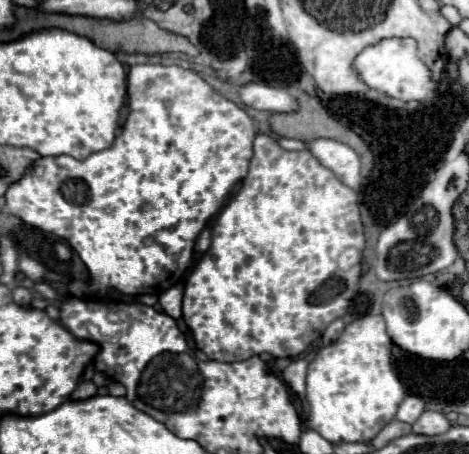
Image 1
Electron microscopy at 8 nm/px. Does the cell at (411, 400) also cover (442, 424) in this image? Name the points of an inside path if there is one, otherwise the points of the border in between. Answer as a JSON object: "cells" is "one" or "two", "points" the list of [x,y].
{"cells":"two","points":[[411,424],[414,424],[416,422],[416,419],[418,419],[418,417],[420,417],[420,415],[422,415],[422,413],[427,408]]}

